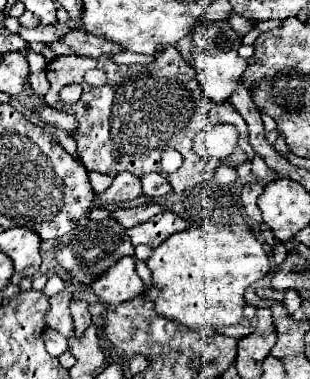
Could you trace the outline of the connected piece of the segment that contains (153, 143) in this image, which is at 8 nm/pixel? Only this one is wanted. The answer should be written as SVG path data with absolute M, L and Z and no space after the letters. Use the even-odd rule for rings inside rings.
M160 44L156 52L158 54L154 54L154 62L144 66L116 64L112 56L100 56L96 60L82 56L58 56L46 64L46 78L52 88L44 100L50 104L50 108L60 108L58 90L64 84L80 84L84 88L82 98L76 104L66 106L66 114L76 116L78 128L72 132L72 138L78 144L78 158L82 160L84 168L88 172L100 172L108 176L124 170L134 176L158 172L166 176L176 192L184 192L186 188L204 182L204 162L194 154L192 140L206 124L218 122L230 122L240 130L238 146L234 154L228 156L230 165L250 162L256 153L248 146L248 124L240 112L228 102L214 104L204 98L194 70L182 60L174 46ZM88 68L102 68L108 76L108 82L100 88L86 84L84 72ZM168 148L174 148L184 156L182 168L172 174L166 174L158 162L160 154Z

